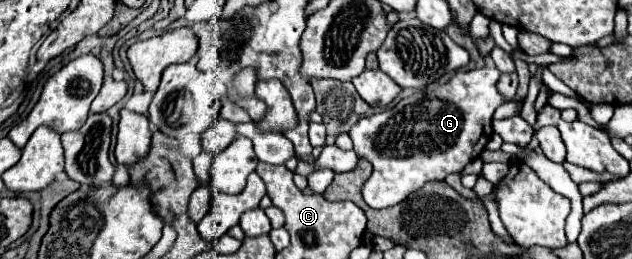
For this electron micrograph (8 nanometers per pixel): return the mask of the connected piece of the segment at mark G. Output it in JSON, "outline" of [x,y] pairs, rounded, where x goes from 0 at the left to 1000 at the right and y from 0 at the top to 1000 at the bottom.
{"outline":[[[769,247],[759,270],[722,278],[715,309],[696,332],[696,347],[690,355],[646,371],[617,425],[570,456],[551,517],[560,548],[560,587],[566,595],[566,610],[582,618],[592,649],[589,680],[573,726],[579,788],[595,811],[623,795],[627,780],[646,764],[649,741],[671,718],[677,695],[703,695],[709,672],[728,664],[747,610],[756,610],[778,525],[778,440],[797,394],[797,378],[785,347],[788,301],[791,278],[778,247]]]}

